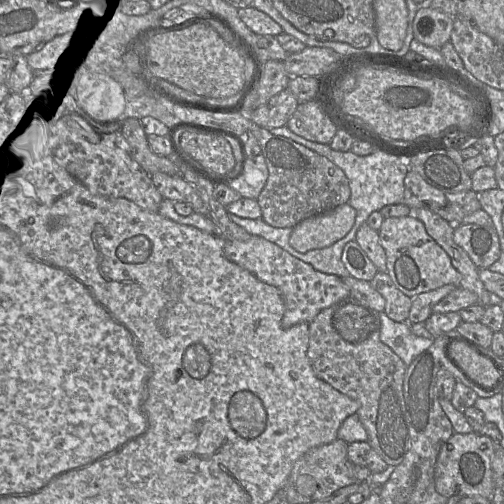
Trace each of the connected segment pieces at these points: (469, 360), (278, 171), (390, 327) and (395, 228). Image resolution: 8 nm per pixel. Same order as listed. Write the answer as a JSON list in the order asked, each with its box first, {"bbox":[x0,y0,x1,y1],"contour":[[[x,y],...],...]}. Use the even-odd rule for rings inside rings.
[{"bbox":[446,341,501,390],"contour":[[[454,341],[446,351],[446,355],[473,382],[484,389],[491,390],[501,384],[501,373],[490,361],[468,345]]]},{"bbox":[249,125,351,228],"contour":[[[253,125],[249,132],[256,138],[268,169],[268,178],[257,198],[261,219],[277,228],[293,228],[306,218],[346,204],[351,190],[345,173],[326,157],[283,136]]]},{"bbox":[380,311,434,367],"contour":[[[385,311],[380,314],[380,340],[391,348],[408,367],[423,351],[427,350],[434,338],[424,338],[411,331],[411,325],[406,322],[395,322]]]},{"bbox":[378,214,460,298],"contour":[[[413,214],[384,218],[378,234],[386,254],[387,273],[395,287],[405,295],[413,298],[447,284],[459,285],[460,274],[453,267],[450,257]]]}]

